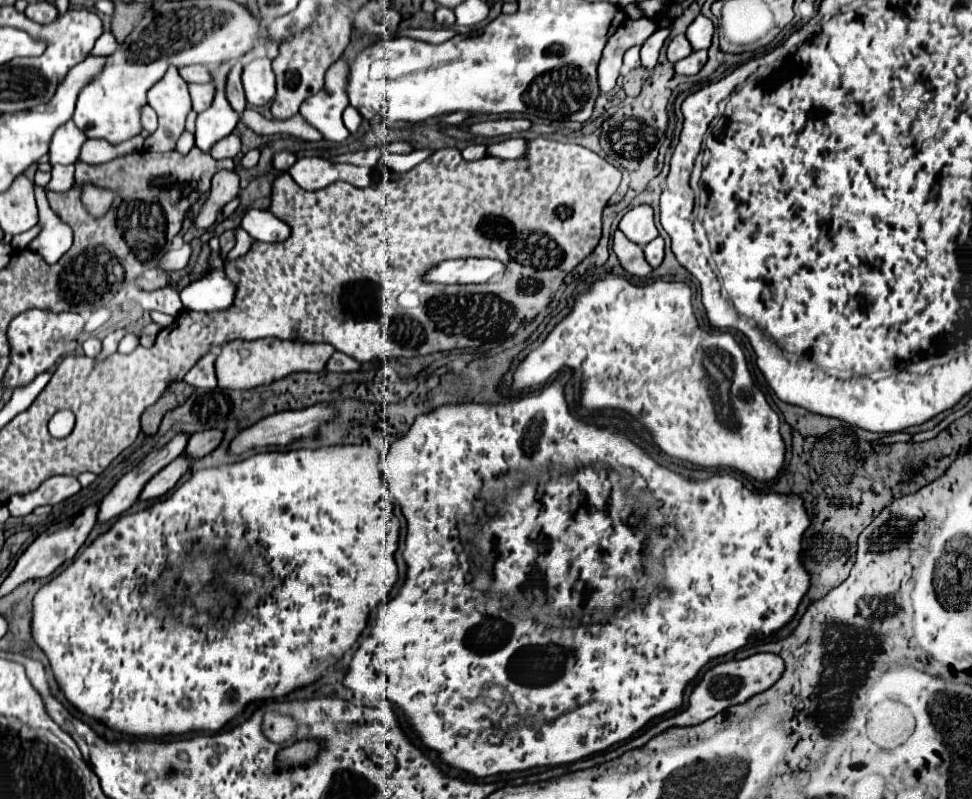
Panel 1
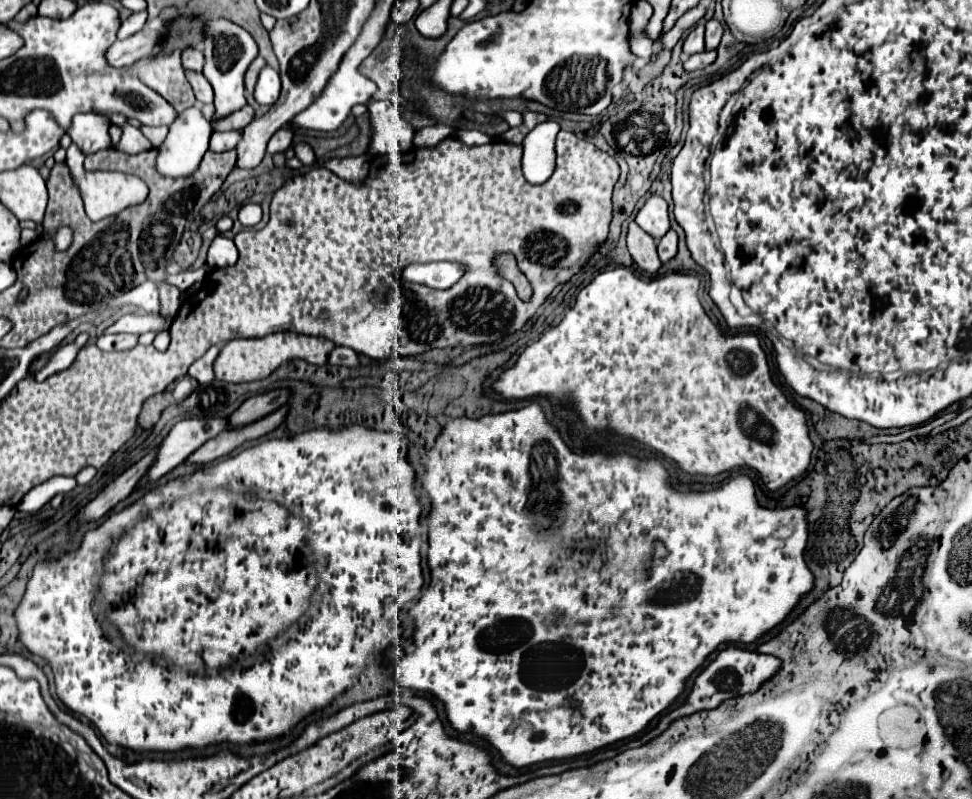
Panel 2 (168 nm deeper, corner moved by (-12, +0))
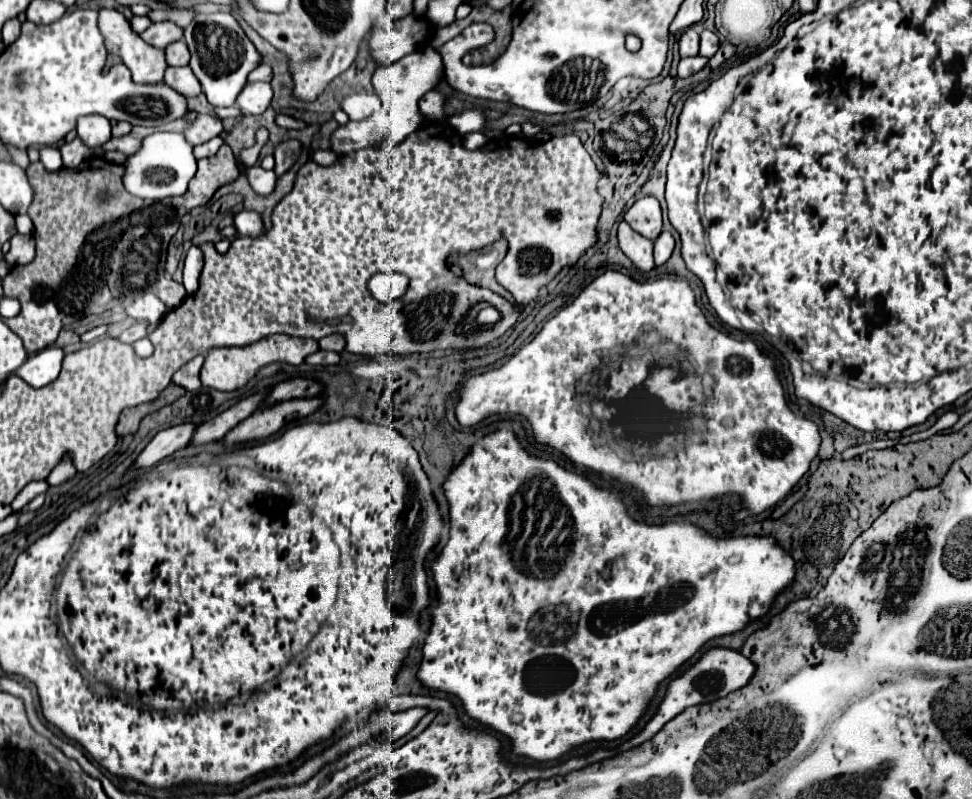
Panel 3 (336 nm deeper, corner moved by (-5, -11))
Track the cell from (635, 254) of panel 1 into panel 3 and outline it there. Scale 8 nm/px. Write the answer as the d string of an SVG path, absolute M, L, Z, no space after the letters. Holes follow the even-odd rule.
M624 220L618 226L618 242L620 242L620 250L632 260L632 264L638 270L650 272L654 268L652 242L648 238L640 236L638 232L634 232Z

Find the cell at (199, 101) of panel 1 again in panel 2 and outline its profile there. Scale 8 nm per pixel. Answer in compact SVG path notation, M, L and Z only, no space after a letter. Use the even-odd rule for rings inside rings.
M185 71L185 75L187 75L187 81L193 87L193 93L195 93L197 101L201 101L201 103L213 103L213 87L203 77L203 73L199 73L199 71Z

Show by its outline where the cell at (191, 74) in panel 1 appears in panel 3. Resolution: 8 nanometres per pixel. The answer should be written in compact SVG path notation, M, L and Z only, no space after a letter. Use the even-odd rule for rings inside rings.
M178 40L176 44L166 46L166 62L168 66L186 66L190 62L190 52L184 40Z

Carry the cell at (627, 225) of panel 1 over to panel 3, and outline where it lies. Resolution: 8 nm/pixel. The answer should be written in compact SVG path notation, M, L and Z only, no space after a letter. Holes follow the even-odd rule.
M644 196L634 202L634 206L626 212L626 222L638 234L646 236L648 240L656 240L662 232L662 212L660 204L652 196Z

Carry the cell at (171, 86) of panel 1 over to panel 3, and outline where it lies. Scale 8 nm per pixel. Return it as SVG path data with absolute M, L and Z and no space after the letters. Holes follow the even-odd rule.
M100 10L100 16L98 16L98 28L102 30L104 34L104 42L106 42L106 48L110 54L116 54L122 58L122 62L126 64L126 68L132 72L132 80L136 84L162 84L164 82L164 70L166 70L166 54L164 50L160 48L154 48L150 44L146 44L138 34L134 34L130 30L130 24L128 20L116 12L116 10Z

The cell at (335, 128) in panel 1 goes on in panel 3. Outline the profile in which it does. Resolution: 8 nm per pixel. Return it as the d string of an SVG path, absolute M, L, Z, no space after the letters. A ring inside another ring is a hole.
M350 94L340 102L340 110L344 110L350 120L364 120L374 112L378 98L372 94Z

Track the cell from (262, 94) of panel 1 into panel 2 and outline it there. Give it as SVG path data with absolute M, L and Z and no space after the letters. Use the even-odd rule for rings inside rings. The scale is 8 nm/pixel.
M269 65L259 73L259 81L255 85L255 101L259 105L273 105L277 101L281 93L281 79L279 73L275 69L271 69Z

